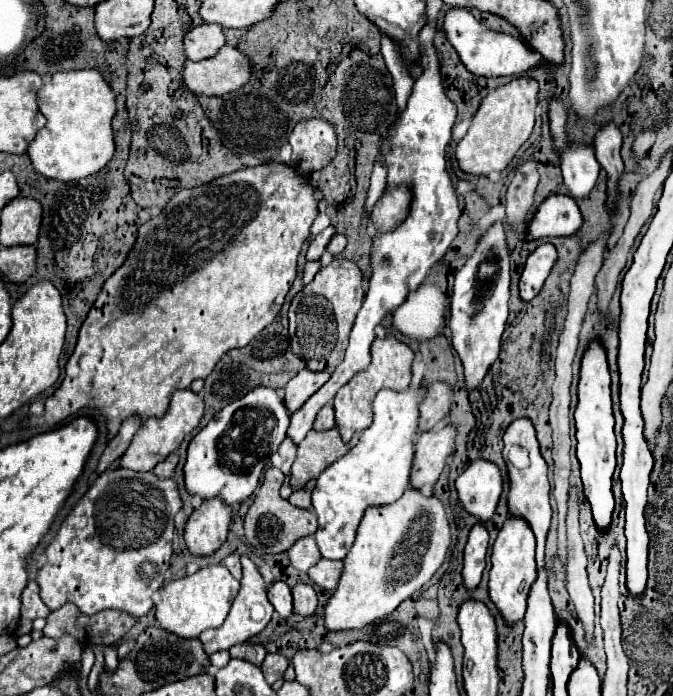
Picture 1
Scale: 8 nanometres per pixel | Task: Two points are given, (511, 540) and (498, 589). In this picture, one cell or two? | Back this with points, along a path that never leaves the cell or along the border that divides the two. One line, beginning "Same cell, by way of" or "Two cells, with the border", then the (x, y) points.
Same cell, by way of (507, 565)

